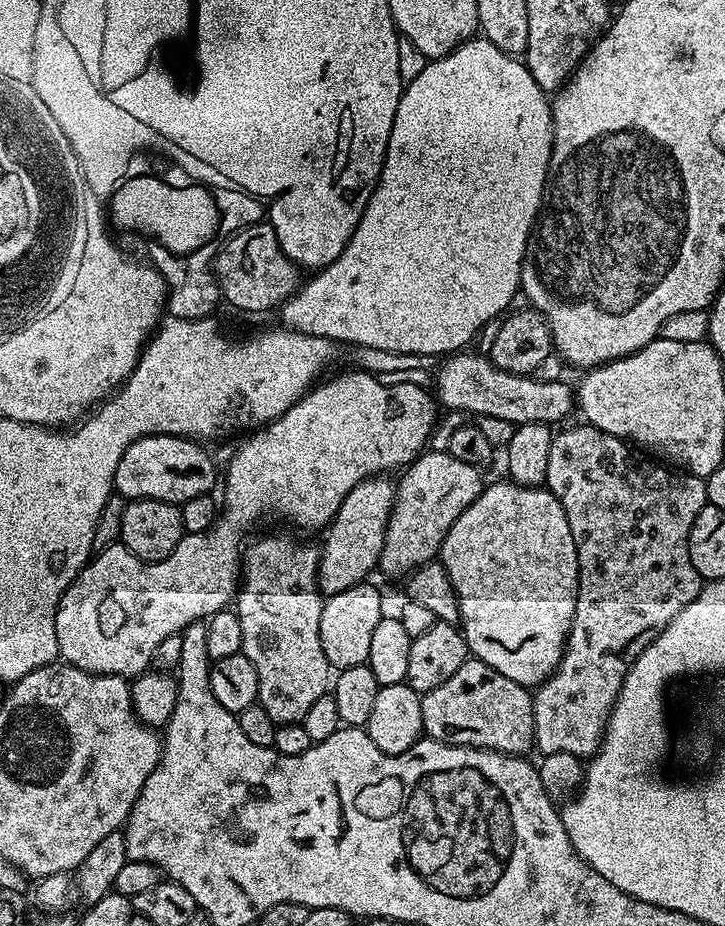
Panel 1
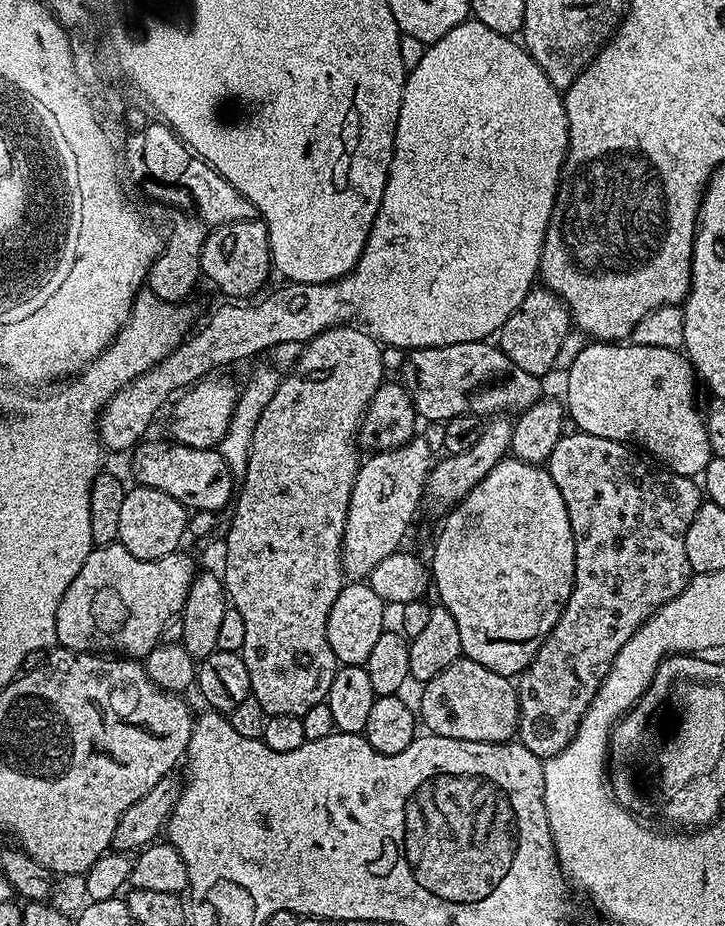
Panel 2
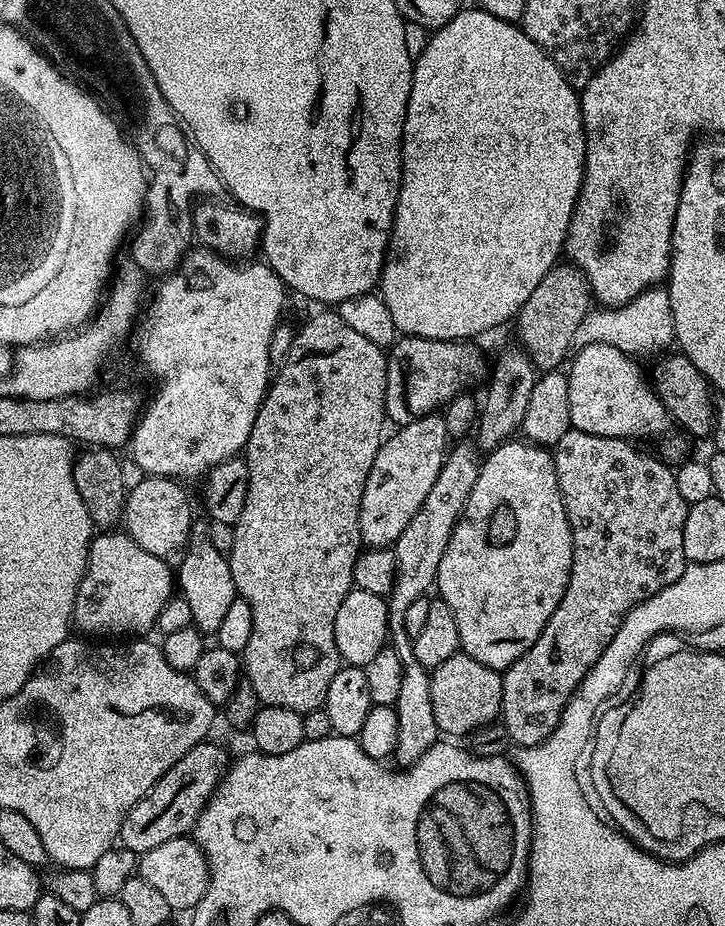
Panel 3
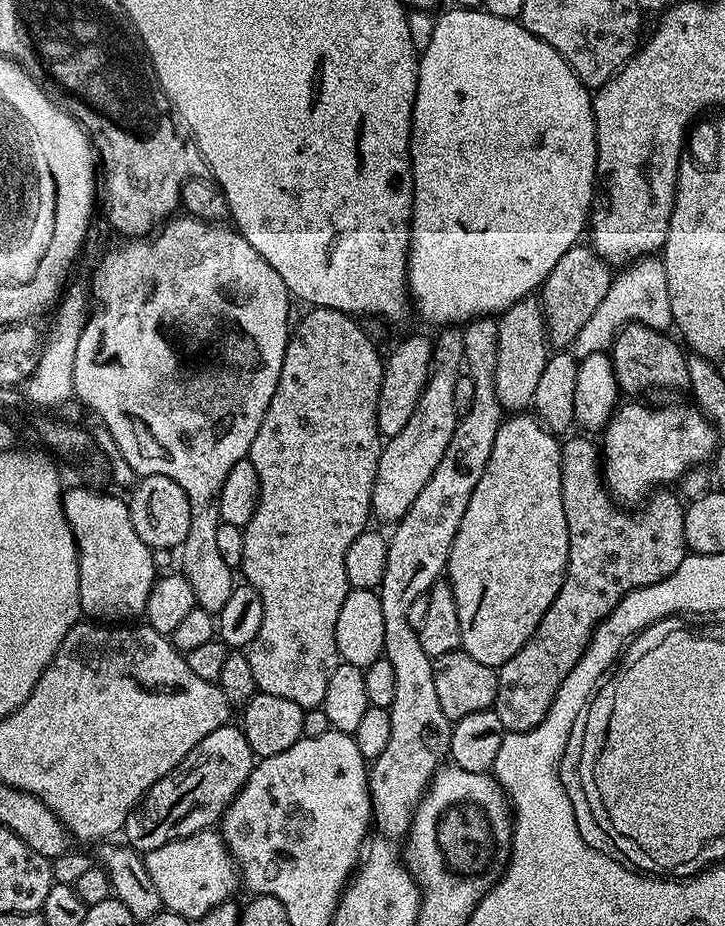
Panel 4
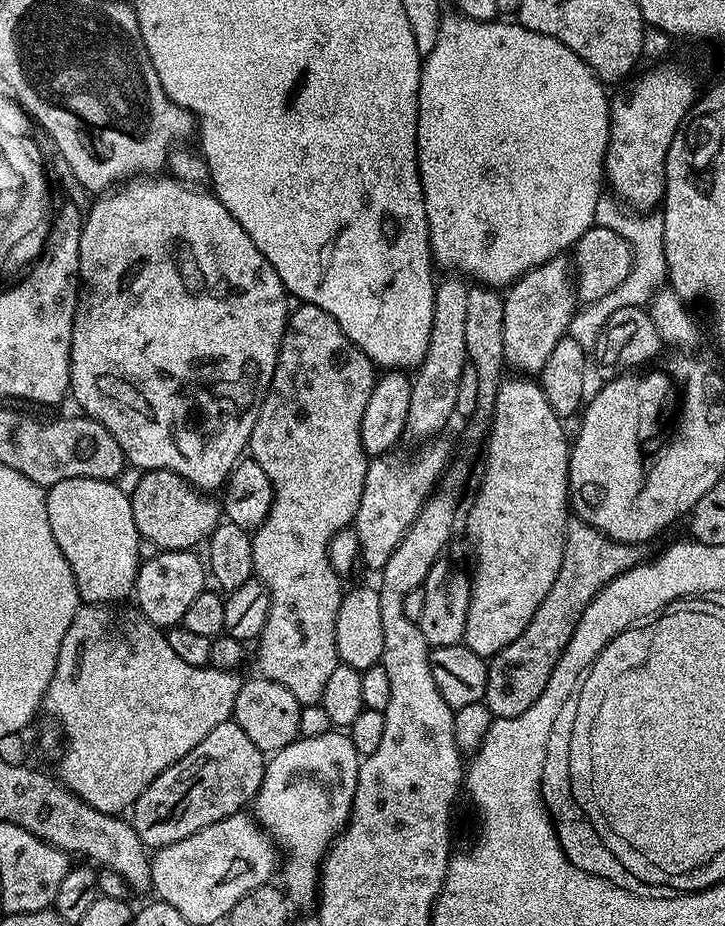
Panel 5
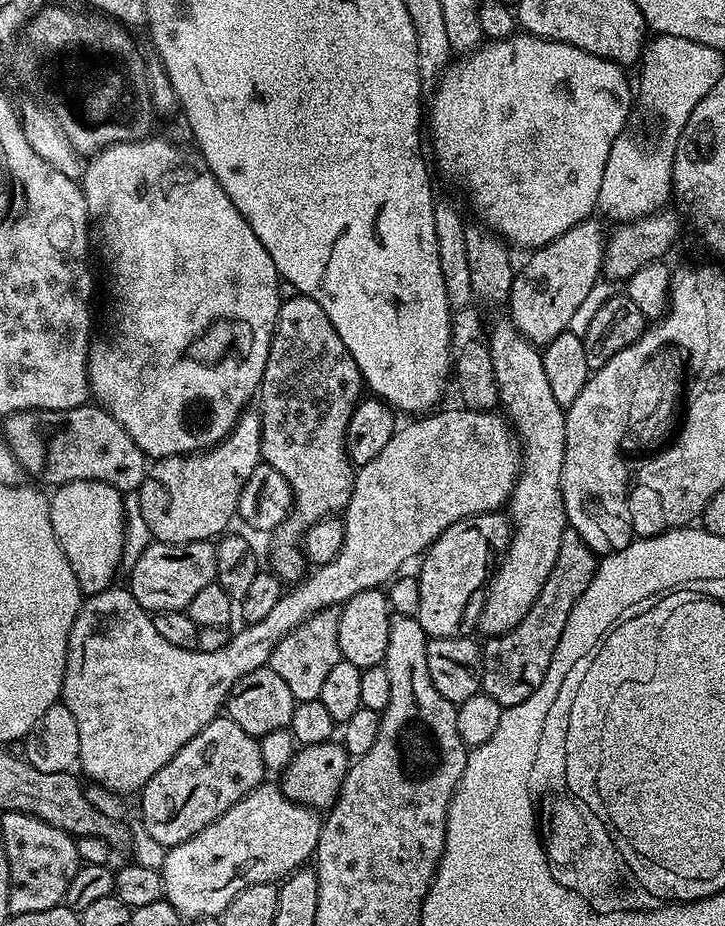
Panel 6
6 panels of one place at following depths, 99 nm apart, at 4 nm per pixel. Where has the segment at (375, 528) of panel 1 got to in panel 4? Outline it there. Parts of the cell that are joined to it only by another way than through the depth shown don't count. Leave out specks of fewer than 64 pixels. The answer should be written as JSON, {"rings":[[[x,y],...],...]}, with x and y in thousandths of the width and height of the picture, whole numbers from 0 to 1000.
{"rings":[[[629,352],[614,353],[608,359],[612,360],[604,365],[600,364],[599,367],[599,389],[612,397],[604,398],[603,402],[600,398],[592,405],[579,427],[579,434],[574,437],[571,447],[566,447],[566,456],[560,456],[560,460],[554,460],[554,464],[549,464],[549,469],[539,472],[526,483],[521,508],[513,526],[513,557],[517,560],[552,563],[560,555],[560,551],[566,551],[571,538],[577,538],[577,533],[582,533],[588,521],[593,521],[593,512],[599,512],[604,499],[610,499],[610,490],[615,490],[615,482],[621,482],[621,469],[626,469],[632,452],[626,438],[626,417],[632,406],[618,397],[626,396],[629,392],[632,394],[636,392],[640,382],[640,360]]]}

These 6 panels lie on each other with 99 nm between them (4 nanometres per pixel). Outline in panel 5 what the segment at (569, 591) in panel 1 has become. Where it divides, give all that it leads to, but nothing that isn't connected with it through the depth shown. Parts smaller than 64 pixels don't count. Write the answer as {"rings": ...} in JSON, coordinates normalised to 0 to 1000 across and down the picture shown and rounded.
{"rings":[[[706,404],[691,410],[687,430],[679,444],[679,457],[670,468],[673,498],[668,501],[668,519],[646,549],[646,583],[657,599],[657,619],[650,619],[648,659],[637,694],[654,706],[677,711],[714,685],[731,676],[737,659],[748,654],[770,616],[775,611],[778,578],[786,560],[783,529],[783,489],[786,471],[778,468],[779,455],[753,434],[753,425],[738,409]]]}

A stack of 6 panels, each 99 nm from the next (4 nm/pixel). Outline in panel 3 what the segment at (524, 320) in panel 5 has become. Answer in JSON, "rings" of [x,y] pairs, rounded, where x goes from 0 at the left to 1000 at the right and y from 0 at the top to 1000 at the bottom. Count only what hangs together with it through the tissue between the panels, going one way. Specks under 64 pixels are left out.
{"rings":[[[716,375],[701,376],[684,389],[684,394],[677,394],[676,406],[679,402],[679,411],[673,415],[673,424],[659,441],[659,467],[662,462],[662,475],[659,474],[659,484],[663,489],[672,490],[694,479],[698,475],[705,475],[717,467],[720,456],[726,451],[726,437],[731,435],[731,421],[737,421],[742,398],[734,392],[734,388],[726,383]]]}

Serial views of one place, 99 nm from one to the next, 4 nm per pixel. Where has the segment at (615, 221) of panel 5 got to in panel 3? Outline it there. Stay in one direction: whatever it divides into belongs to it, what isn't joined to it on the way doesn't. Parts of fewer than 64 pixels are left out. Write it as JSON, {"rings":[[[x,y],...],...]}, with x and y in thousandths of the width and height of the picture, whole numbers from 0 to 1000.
{"rings":[[[906,309],[883,315],[868,328],[861,328],[857,333],[818,332],[797,351],[794,371],[800,374],[848,371],[852,378],[868,382],[879,382],[877,380],[910,382],[920,377],[916,375],[921,370],[926,373],[931,368],[931,365],[930,335],[924,335],[921,312],[916,309]]]}

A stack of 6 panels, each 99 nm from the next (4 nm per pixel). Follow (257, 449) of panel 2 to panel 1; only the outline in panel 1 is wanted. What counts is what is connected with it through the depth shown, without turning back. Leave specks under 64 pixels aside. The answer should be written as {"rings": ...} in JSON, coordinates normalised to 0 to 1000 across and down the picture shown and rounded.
{"rings":[[[364,579],[360,583],[353,583],[348,589],[341,589],[339,595],[334,600],[334,625],[331,634],[323,649],[323,660],[328,672],[334,672],[334,698],[331,703],[339,711],[345,711],[345,716],[350,718],[350,724],[356,724],[356,758],[372,771],[372,775],[382,784],[389,782],[411,782],[419,779],[428,762],[439,758],[439,754],[454,751],[455,735],[461,730],[458,717],[450,711],[444,702],[444,685],[441,684],[441,673],[444,672],[444,659],[447,658],[448,645],[444,643],[436,621],[441,610],[441,593],[433,586],[418,587],[414,583],[407,583],[403,579]]]}

